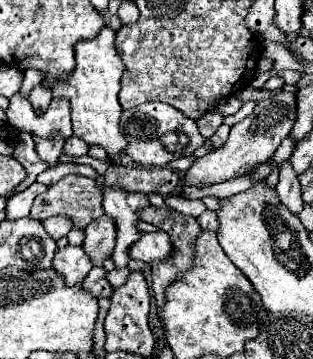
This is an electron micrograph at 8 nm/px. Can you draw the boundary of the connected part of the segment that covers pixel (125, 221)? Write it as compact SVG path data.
M104 187L104 211L114 219L116 225L116 249L112 253L116 269L124 269L130 261L128 249L142 235L142 231L138 229L140 209L146 207L150 207L146 195L124 193L122 189Z

